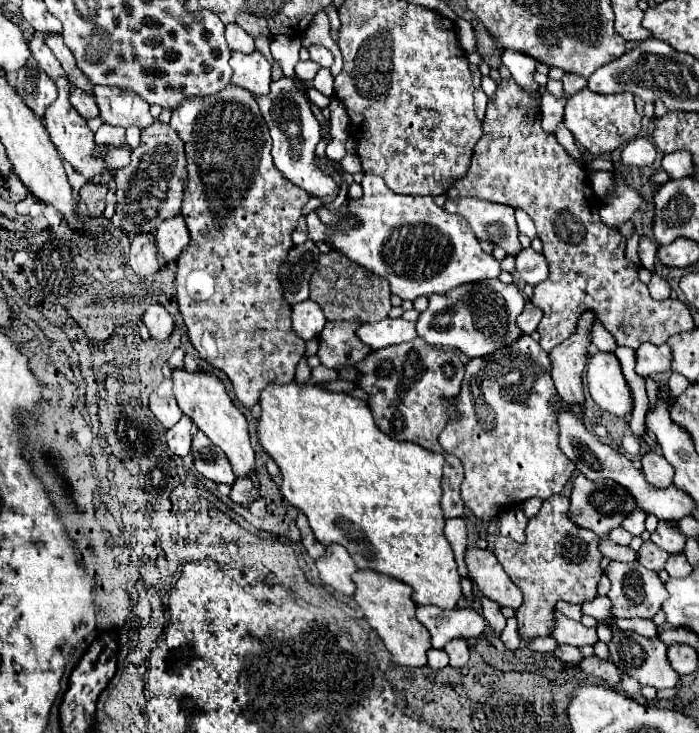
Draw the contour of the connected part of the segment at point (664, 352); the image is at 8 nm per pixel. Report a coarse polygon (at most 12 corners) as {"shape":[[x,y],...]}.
{"shape":[[642,343],[636,349],[636,373],[652,377],[668,371],[668,345]]}

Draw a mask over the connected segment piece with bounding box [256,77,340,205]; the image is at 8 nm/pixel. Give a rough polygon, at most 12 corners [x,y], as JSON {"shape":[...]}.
{"shape":[[292,79],[256,99],[276,169],[332,203],[338,183],[314,165],[320,123]]}

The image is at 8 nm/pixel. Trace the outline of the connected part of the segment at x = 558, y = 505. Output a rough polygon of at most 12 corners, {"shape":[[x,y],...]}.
{"shape":[[564,495],[494,555],[524,595],[522,641],[550,633],[556,601],[598,597],[600,537]]}

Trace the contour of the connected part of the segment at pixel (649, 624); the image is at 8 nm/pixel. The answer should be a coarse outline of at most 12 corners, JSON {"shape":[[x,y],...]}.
{"shape":[[618,619],[624,631],[634,631],[642,637],[656,637],[658,627],[652,619]]}

